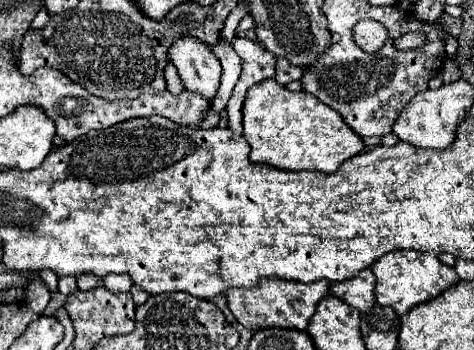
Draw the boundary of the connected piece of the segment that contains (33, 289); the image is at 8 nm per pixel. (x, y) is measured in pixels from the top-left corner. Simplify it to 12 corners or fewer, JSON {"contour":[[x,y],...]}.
{"contour":[[41,278],[25,288],[25,302],[33,312],[47,308],[51,294]]}

